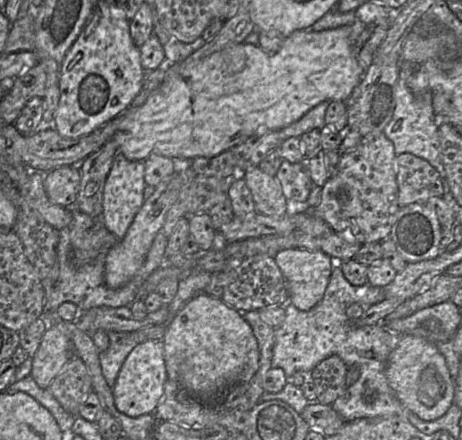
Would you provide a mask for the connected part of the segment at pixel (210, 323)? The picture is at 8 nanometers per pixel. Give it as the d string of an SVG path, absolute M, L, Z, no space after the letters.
M205 292L195 295L177 312L162 342L167 378L177 382L200 402L214 401L216 397L222 397L228 388L249 381L259 367L258 342L243 314Z

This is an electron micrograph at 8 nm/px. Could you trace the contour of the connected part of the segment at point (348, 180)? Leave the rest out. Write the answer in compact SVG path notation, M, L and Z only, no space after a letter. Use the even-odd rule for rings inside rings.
M383 131L362 137L356 147L341 153L338 171L321 187L321 200L311 215L324 220L350 243L381 243L389 238L400 209L396 156L394 144Z

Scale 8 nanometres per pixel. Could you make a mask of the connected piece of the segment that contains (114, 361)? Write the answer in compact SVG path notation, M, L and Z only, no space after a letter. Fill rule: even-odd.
M106 332L109 337L109 347L99 353L99 361L105 381L112 388L126 357L138 343L133 332Z

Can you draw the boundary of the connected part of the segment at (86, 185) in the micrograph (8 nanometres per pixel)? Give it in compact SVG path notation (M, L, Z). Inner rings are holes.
M110 138L78 165L80 187L74 207L82 213L101 218L104 185L117 153L118 144Z

